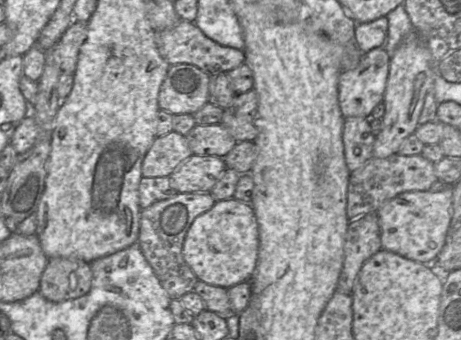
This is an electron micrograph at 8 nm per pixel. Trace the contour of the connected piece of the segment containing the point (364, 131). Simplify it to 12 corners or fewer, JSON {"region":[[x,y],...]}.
{"region":[[348,117],[342,130],[350,172],[372,158],[368,118]]}

